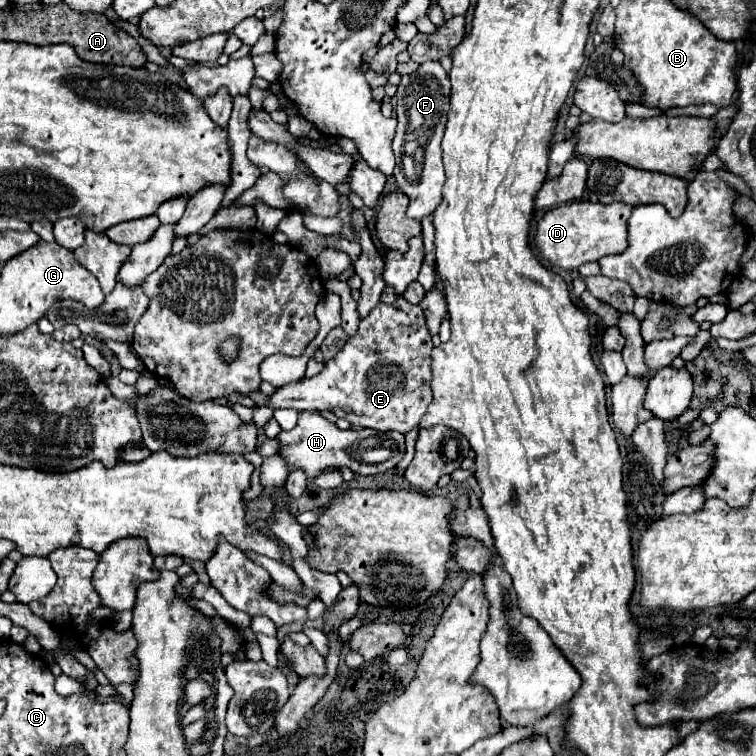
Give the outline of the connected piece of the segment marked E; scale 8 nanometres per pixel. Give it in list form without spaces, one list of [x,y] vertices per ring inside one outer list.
[[[398,296],[394,304],[378,304],[358,326],[358,332],[350,336],[350,340],[344,344],[344,348],[326,362],[324,370],[318,372],[312,378],[302,378],[298,382],[286,384],[276,388],[272,396],[268,396],[268,408],[294,408],[298,412],[304,410],[330,410],[338,418],[346,418],[352,426],[360,428],[374,428],[378,432],[410,432],[412,428],[420,426],[422,416],[426,414],[430,402],[432,402],[432,334],[426,326],[424,314],[420,306],[408,304],[404,296]]]

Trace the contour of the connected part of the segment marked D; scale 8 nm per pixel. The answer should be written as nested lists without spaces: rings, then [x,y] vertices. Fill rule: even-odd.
[[[572,202],[566,206],[556,206],[536,222],[534,246],[552,266],[576,270],[584,262],[596,262],[606,254],[620,254],[628,248],[626,222],[630,212],[632,206],[628,204],[602,206],[592,202]]]

